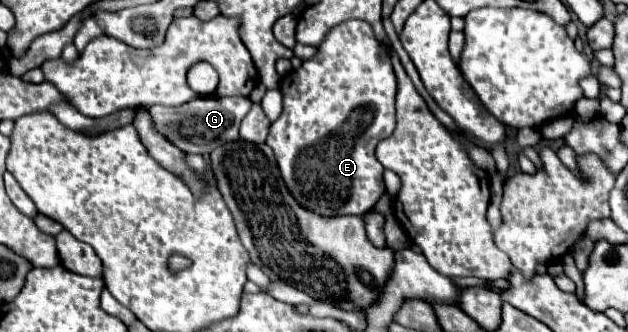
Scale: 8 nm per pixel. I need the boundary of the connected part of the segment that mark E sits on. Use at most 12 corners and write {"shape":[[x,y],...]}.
{"shape":[[370,25],[330,29],[280,79],[270,125],[294,199],[364,215],[396,77]]}

